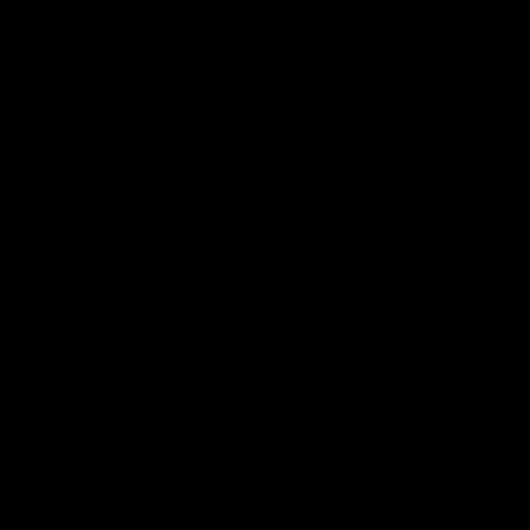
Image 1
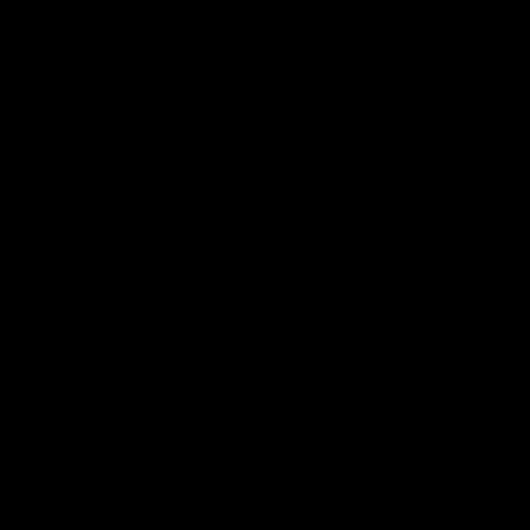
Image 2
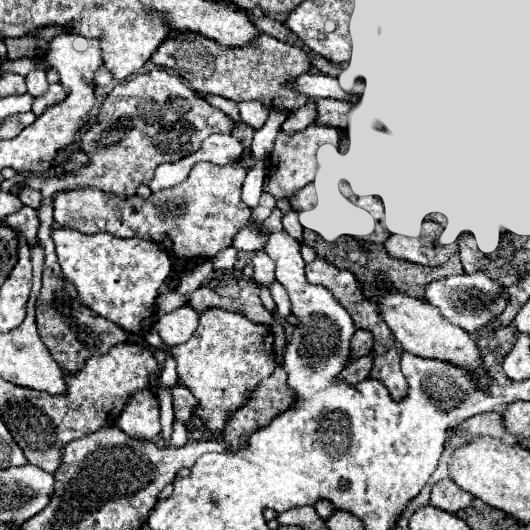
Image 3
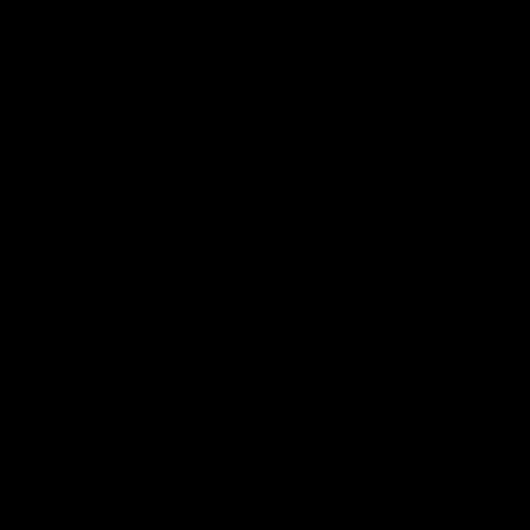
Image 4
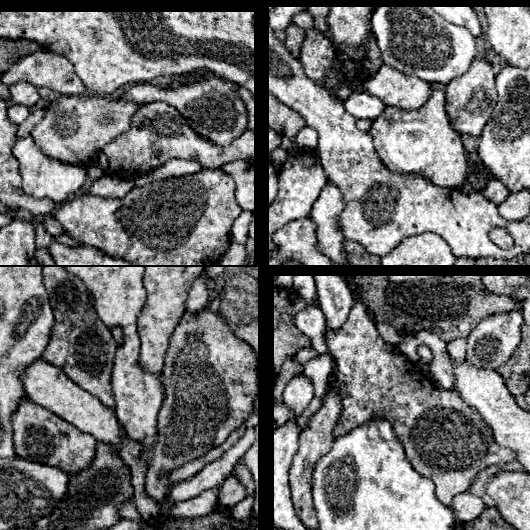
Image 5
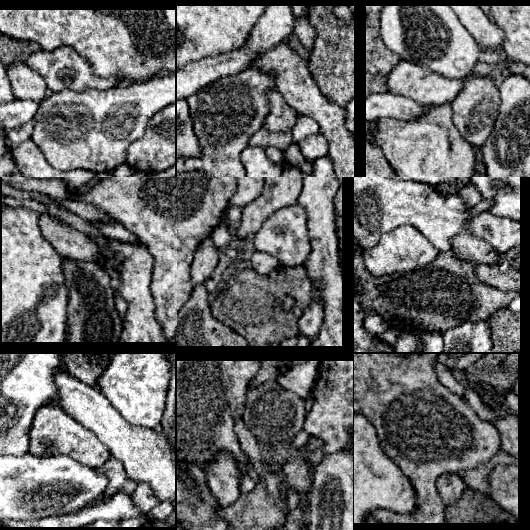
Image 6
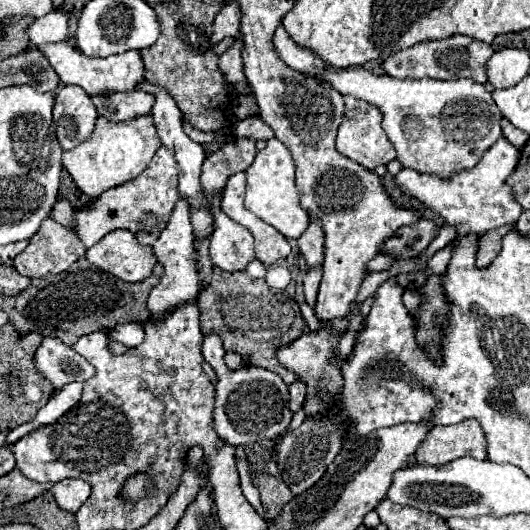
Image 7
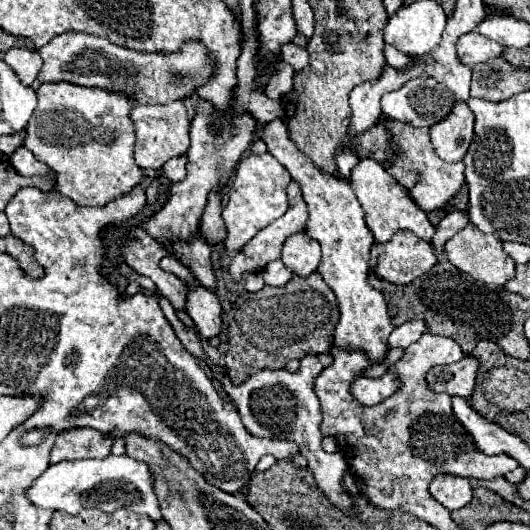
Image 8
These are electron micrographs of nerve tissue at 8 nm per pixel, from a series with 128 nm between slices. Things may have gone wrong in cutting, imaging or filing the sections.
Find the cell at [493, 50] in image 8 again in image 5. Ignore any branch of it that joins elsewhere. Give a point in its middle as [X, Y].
[397, 90]

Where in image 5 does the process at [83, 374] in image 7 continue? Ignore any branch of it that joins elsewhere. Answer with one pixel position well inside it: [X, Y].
[495, 339]

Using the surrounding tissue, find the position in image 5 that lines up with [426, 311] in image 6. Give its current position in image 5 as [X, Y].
[445, 323]

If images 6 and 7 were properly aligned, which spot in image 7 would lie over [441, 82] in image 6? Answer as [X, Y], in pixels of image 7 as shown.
[100, 76]

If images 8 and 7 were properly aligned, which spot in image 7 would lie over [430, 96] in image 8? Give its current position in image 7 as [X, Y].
[99, 96]

